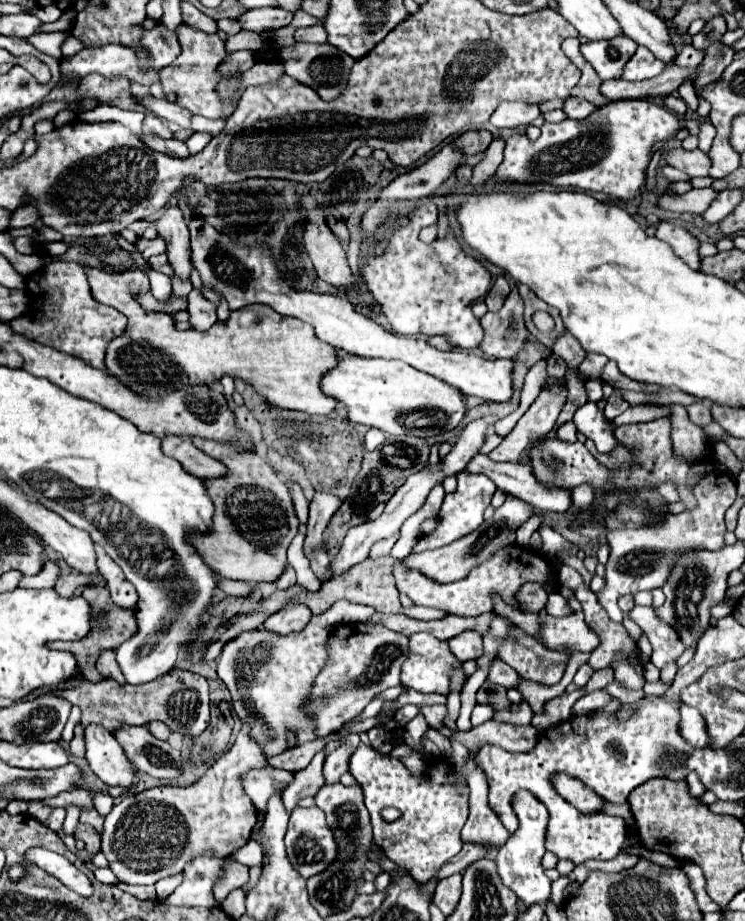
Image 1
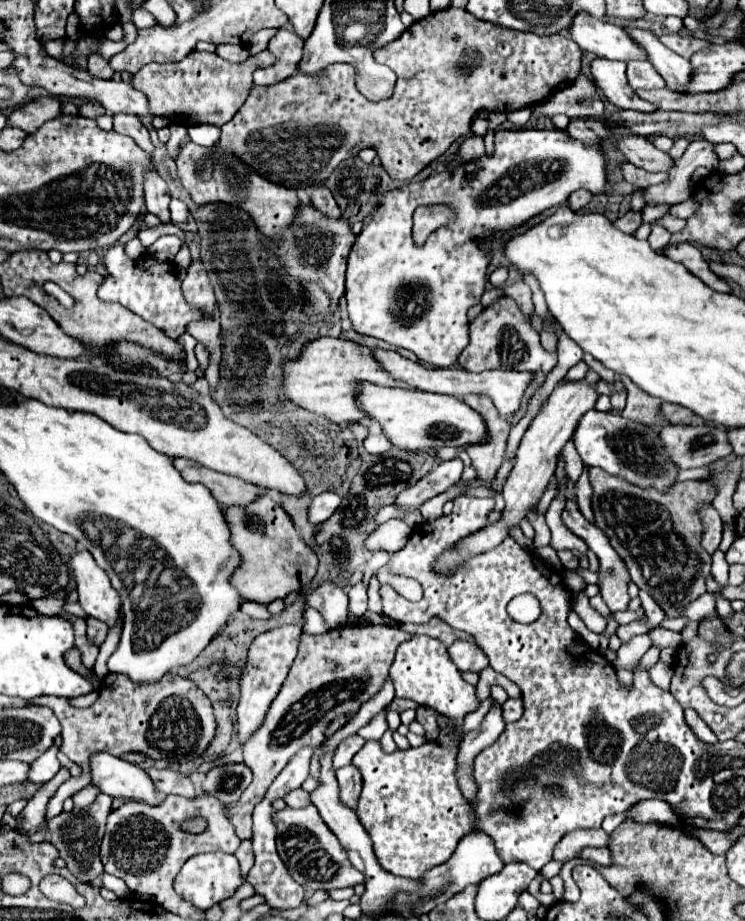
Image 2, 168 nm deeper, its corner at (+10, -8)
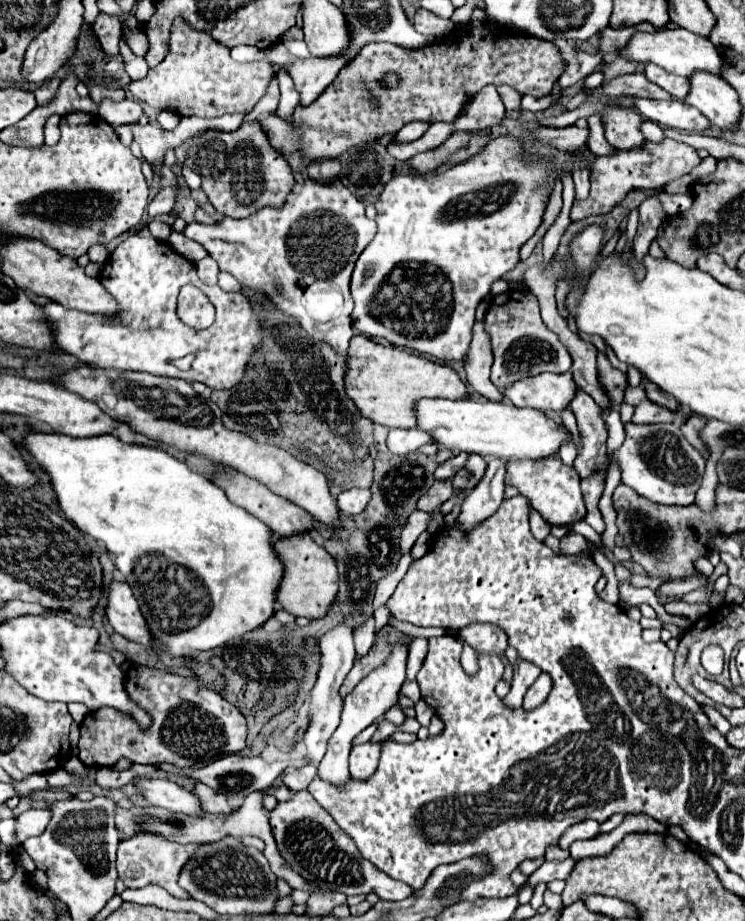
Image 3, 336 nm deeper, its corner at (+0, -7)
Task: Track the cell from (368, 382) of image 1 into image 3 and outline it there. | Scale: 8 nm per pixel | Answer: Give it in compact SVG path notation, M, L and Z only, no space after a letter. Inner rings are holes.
M419 399L415 403L417 429L431 433L433 441L451 451L477 453L499 459L541 459L559 451L569 433L545 413L535 409L517 409L509 403L493 403L481 399Z

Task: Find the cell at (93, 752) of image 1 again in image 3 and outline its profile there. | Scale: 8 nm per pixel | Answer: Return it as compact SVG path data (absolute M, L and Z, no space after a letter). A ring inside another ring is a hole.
M139 777L139 779L135 779L135 787L155 807L163 807L163 809L169 809L175 813L185 813L185 815L201 815L203 813L199 799L191 791L179 787L171 779Z

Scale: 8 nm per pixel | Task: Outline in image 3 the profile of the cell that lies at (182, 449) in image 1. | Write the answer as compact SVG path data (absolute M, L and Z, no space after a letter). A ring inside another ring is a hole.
M215 467L215 473L211 475L211 481L215 485L219 485L235 505L247 509L253 517L257 517L259 521L269 525L271 531L279 533L281 537L289 537L289 535L295 535L295 533L301 533L301 531L309 531L309 527L311 527L311 521L303 523L303 509L295 507L291 501L275 495L265 485L261 485L259 481L255 481L255 479L251 479L251 477L247 477L239 471L225 469L225 467Z

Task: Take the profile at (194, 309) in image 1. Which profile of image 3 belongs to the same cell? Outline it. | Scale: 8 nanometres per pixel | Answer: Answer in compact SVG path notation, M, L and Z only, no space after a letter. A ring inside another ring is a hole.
M205 257L201 261L195 263L197 265L197 275L203 283L217 283L217 275L219 275L219 267L215 263L213 257Z

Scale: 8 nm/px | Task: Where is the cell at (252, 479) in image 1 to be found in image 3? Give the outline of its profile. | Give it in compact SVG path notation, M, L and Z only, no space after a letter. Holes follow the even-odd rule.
M299 533L299 537L275 537L275 551L283 561L283 581L275 589L275 603L295 617L317 619L327 613L327 607L337 595L337 565L335 559L319 547L309 533Z

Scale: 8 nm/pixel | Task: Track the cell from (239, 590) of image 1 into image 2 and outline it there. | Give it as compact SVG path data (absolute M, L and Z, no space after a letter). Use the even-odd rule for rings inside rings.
M243 602L241 612L245 612L245 614L251 616L251 618L261 618L261 620L269 620L269 618L271 618L267 606L263 606L263 604L253 604L253 602L249 604L249 602Z

